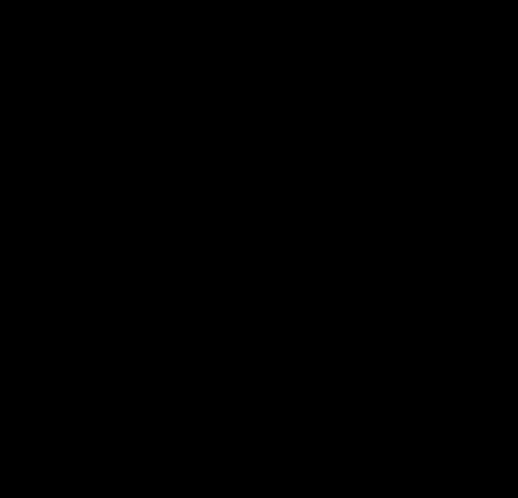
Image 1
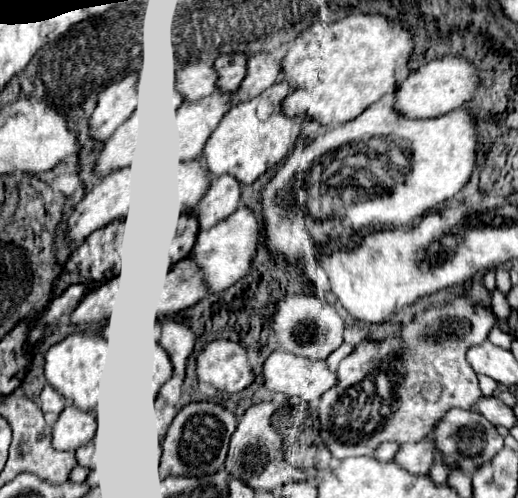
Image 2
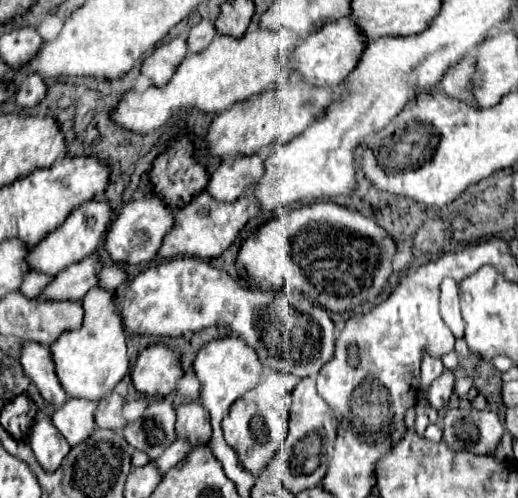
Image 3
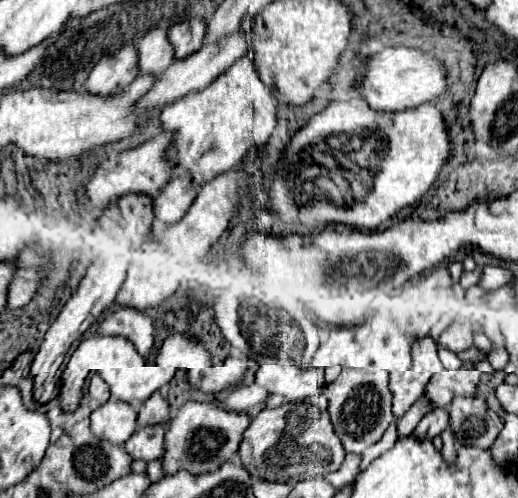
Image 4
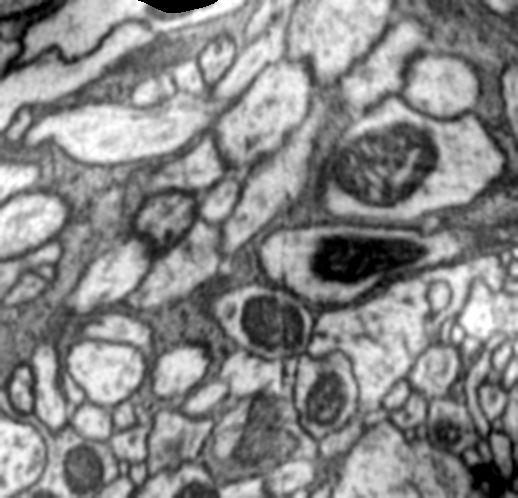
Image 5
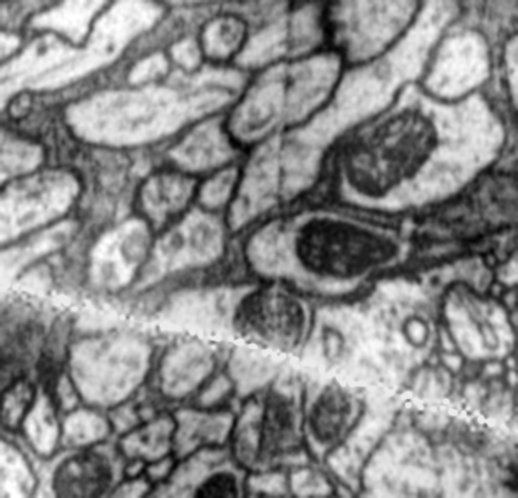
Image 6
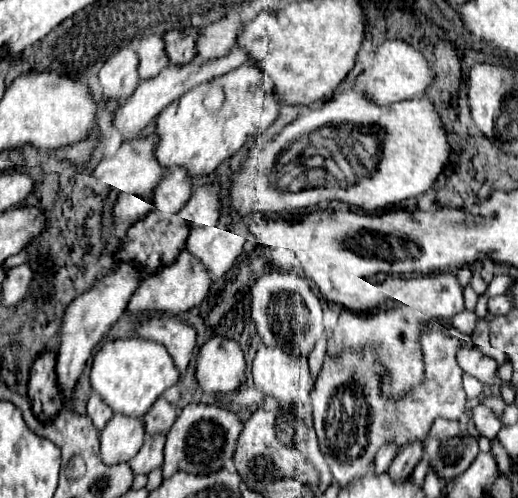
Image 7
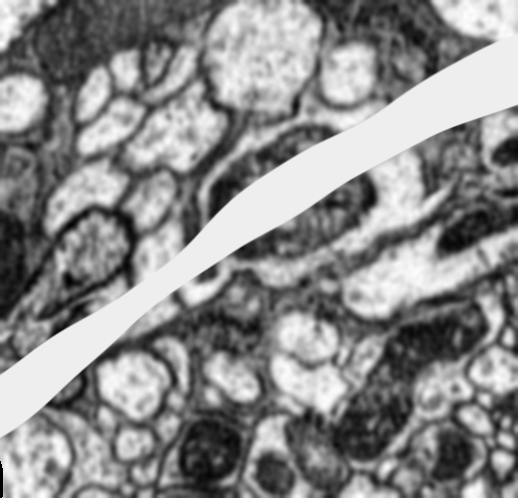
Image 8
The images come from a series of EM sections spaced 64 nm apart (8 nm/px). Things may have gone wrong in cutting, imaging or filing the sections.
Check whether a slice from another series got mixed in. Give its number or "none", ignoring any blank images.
none

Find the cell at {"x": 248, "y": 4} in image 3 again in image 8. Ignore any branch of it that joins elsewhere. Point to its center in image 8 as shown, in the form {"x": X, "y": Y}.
{"x": 156, "y": 55}

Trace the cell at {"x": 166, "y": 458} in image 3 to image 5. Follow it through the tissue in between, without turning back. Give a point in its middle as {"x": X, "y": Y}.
{"x": 138, "y": 475}

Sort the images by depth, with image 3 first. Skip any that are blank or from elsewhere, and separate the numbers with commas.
3, 6, 5, 4, 7, 2, 8

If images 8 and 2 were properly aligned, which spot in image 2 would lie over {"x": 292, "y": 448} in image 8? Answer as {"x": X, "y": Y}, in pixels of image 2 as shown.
{"x": 274, "y": 434}

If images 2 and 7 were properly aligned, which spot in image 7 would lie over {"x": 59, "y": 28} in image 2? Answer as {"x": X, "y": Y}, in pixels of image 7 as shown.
{"x": 67, "y": 5}

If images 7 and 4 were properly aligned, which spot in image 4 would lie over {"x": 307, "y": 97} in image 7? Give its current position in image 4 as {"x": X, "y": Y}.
{"x": 288, "y": 106}

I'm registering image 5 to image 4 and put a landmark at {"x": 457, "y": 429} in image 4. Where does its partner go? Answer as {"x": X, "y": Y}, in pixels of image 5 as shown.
{"x": 427, "y": 433}

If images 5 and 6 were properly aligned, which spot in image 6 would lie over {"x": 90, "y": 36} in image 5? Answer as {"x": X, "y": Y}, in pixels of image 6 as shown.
{"x": 83, "y": 21}

